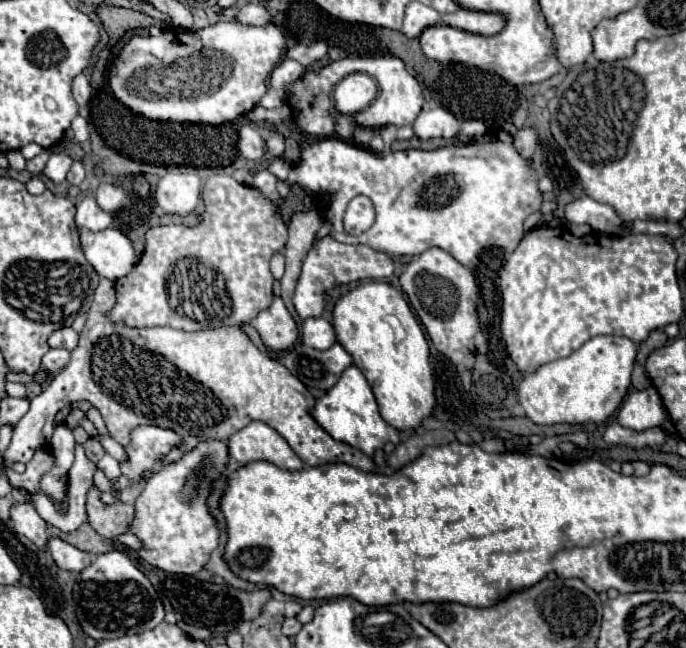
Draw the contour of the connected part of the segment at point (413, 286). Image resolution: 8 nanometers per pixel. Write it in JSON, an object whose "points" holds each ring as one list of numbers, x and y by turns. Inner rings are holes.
{"points":[[430,247,418,257,414,257,406,271,400,275,400,285,408,295,412,307,416,309,420,321,426,327,434,347,444,353,458,371,474,367,474,333,480,329,476,311,476,279,472,269,458,263,450,253,438,247]]}

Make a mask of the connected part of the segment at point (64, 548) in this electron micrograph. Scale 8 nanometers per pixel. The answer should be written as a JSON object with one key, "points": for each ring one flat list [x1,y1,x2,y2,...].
{"points":[[50,537,46,547,48,547,52,559,56,561,56,565,60,569,68,569,68,571,80,573,82,569,86,569,92,563,92,557,88,553,76,549,70,543,64,543,60,537]]}

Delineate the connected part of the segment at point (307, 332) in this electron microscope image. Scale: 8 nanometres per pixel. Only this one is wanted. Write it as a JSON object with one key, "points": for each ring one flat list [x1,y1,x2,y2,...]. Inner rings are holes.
{"points":[[310,317,302,325,302,341,314,349,330,349,336,343,336,333,326,319]]}

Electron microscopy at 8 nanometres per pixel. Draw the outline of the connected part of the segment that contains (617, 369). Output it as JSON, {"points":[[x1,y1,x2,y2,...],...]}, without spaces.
{"points":[[592,337,572,355,540,365,534,373,524,375,518,385,518,401,526,417,538,425,602,423,618,409,630,387,634,357,636,345,626,337]]}

